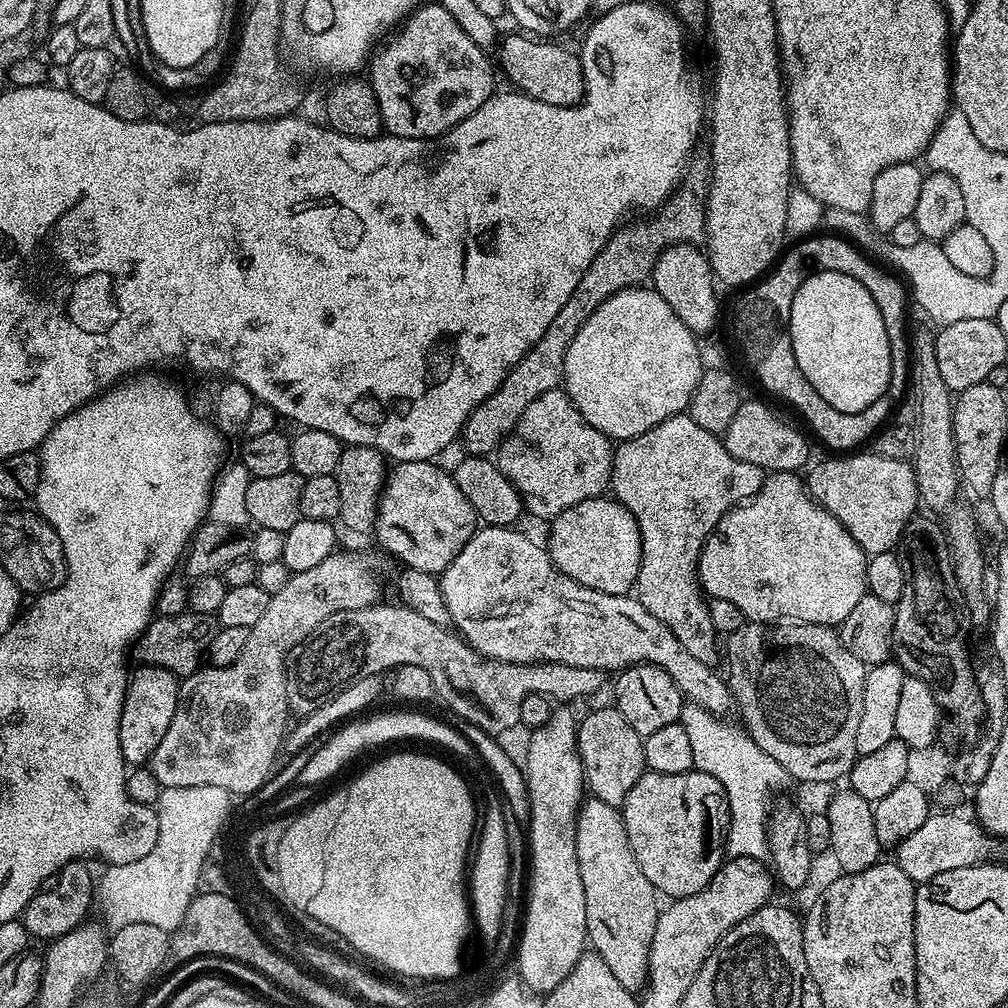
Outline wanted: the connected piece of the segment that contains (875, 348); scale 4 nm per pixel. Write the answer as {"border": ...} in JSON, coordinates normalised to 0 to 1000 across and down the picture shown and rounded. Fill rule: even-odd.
{"border":[[[810,270],[799,276],[796,284],[792,284],[792,292],[788,292],[788,300],[784,304],[782,330],[792,367],[800,371],[800,379],[804,379],[804,383],[808,383],[808,387],[812,387],[812,391],[815,391],[815,395],[827,403],[827,407],[851,411],[879,392],[885,374],[887,337],[879,331],[879,319],[875,319],[875,312],[871,312],[871,304],[867,296],[863,296],[863,288],[859,288],[851,276],[830,270]]]}

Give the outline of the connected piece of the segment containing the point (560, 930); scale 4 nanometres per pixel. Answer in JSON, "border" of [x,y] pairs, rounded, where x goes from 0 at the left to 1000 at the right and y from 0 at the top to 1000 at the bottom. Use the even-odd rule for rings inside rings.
{"border":[[[549,701],[543,716],[527,723],[522,758],[518,763],[524,775],[524,798],[528,801],[528,809],[522,814],[528,878],[525,876],[522,881],[524,901],[522,897],[510,950],[512,948],[516,959],[516,975],[529,986],[551,982],[554,974],[569,962],[583,937],[581,887],[577,883],[577,867],[573,867],[571,846],[571,808],[581,790],[581,775],[579,758],[571,740],[573,710],[563,702],[566,701]]]}

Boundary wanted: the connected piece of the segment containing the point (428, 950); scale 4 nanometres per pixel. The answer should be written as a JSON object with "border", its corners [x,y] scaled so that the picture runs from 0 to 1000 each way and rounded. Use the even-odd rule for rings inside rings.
{"border":[[[393,746],[382,754],[373,754],[362,766],[348,771],[349,794],[345,794],[345,806],[341,806],[341,813],[337,813],[337,821],[333,821],[333,837],[329,837],[329,849],[325,849],[325,873],[321,873],[321,885],[310,893],[310,905],[313,905],[313,913],[319,919],[327,919],[347,938],[351,938],[358,949],[374,952],[392,964],[422,964],[426,970],[438,969],[443,964],[451,963],[458,953],[456,947],[456,929],[466,925],[466,893],[463,888],[456,889],[456,861],[463,862],[466,853],[466,838],[474,821],[474,806],[468,795],[468,786],[464,778],[443,758],[433,750],[424,750],[421,746]]]}

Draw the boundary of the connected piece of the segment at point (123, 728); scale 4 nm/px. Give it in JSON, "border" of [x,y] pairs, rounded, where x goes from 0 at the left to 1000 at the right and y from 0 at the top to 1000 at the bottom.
{"border":[[[144,659],[136,664],[136,667],[134,664],[130,668],[127,676],[117,724],[121,752],[127,760],[143,760],[150,755],[153,744],[157,744],[165,729],[165,724],[169,724],[169,716],[173,716],[173,708],[179,695],[180,676],[172,667],[152,659]]]}

